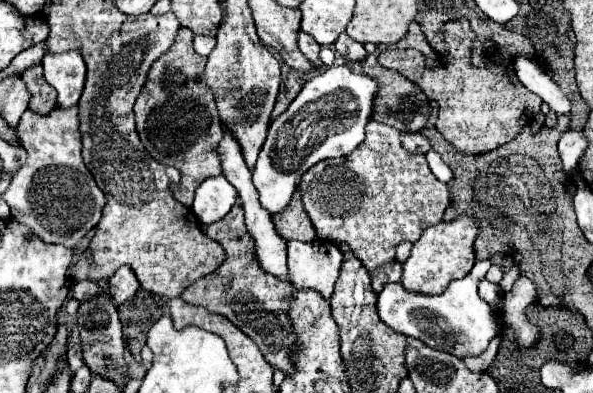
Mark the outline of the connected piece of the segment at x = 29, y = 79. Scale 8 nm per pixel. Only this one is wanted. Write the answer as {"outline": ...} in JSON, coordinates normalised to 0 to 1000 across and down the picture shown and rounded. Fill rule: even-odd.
{"outline":[[[69,160],[39,181],[39,206],[46,226],[52,232],[52,262],[49,262],[52,282],[76,293],[96,272],[96,232],[76,206]]]}

